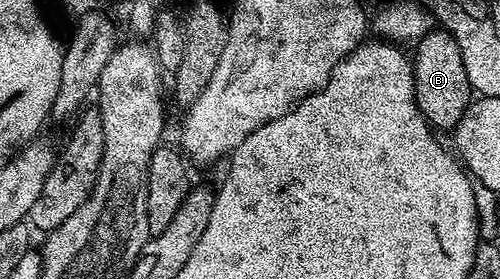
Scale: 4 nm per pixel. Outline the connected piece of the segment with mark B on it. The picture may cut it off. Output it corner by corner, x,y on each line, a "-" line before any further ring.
434,28
416,43
417,55
412,55
413,79
417,106
430,127
438,131
452,131
459,124
463,112
471,101
471,87
467,80
467,68
463,68
463,56
459,44
444,28

